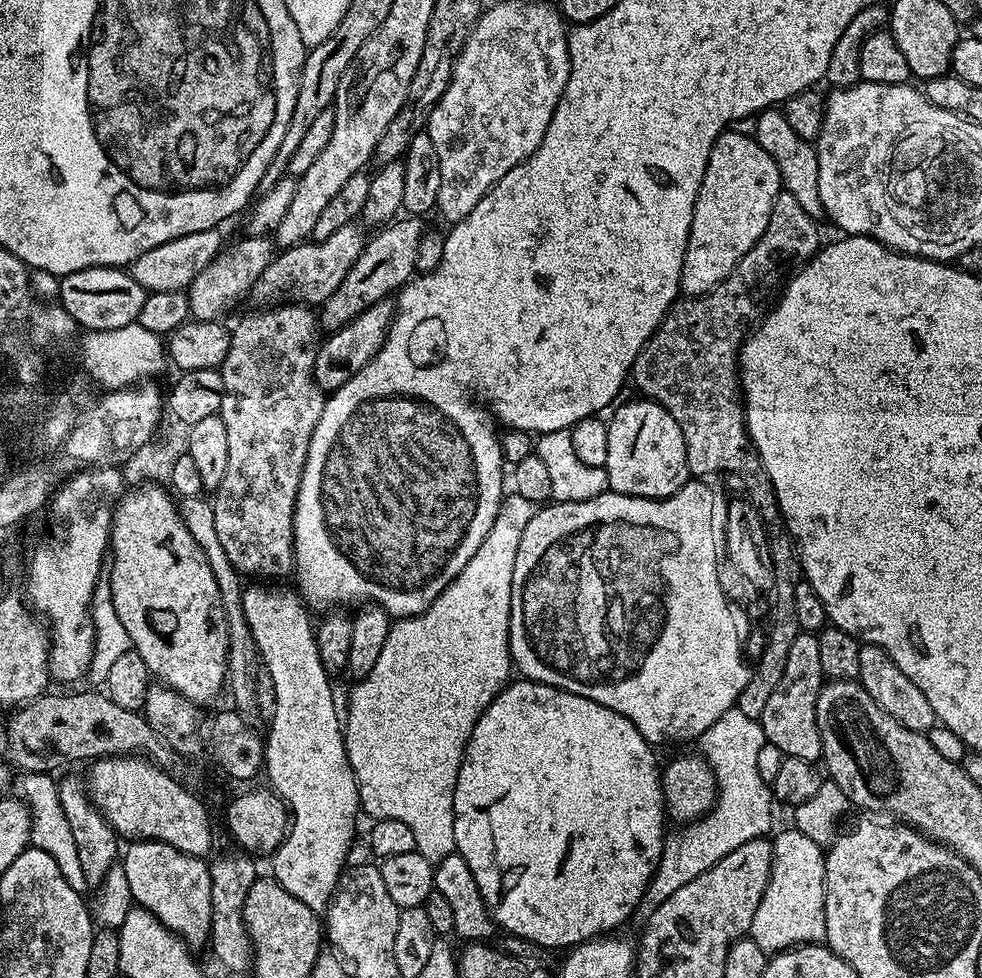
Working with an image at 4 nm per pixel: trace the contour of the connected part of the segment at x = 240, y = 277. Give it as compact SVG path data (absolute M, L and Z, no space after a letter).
M245 235L244 240L240 240L237 244L225 247L219 254L214 257L200 274L198 274L192 284L188 285L186 291L188 301L190 302L190 316L193 320L220 320L223 312L228 312L243 296L247 297L251 293L252 288L258 282L258 278L262 274L262 270L266 270L266 266L274 258L274 244L267 236L249 236Z

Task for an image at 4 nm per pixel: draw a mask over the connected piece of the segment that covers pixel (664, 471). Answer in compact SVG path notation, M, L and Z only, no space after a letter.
M628 400L607 421L610 438L608 486L611 491L651 500L665 500L688 483L686 442L678 422L656 400Z

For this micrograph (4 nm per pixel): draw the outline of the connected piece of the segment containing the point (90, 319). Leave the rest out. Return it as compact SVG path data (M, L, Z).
M123 267L87 268L71 272L69 276L59 277L60 295L58 303L61 308L74 318L81 329L89 332L116 330L118 327L130 326L138 318L138 310L142 310L142 302L146 295L142 286L134 282L131 271Z

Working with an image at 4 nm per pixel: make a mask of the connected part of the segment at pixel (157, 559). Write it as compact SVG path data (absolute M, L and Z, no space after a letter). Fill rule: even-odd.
M156 482L144 483L125 491L112 515L112 539L110 541L110 568L112 577L107 587L118 610L118 619L130 634L132 648L142 654L149 673L159 683L182 694L197 706L205 706L226 688L228 674L228 623L224 607L220 605L218 582L210 562L194 542L194 534L180 516L173 493L167 487L159 488Z

